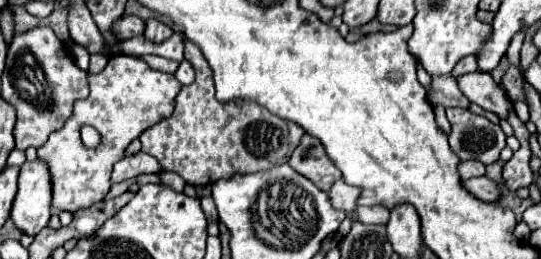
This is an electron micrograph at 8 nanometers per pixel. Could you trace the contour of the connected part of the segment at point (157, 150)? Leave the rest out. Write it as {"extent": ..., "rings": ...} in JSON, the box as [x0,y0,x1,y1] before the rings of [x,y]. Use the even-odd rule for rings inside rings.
{"extent":[141,40,305,186],"rings":[[[185,40],[185,60],[195,68],[195,82],[183,86],[171,118],[141,134],[143,152],[157,158],[163,170],[177,172],[191,186],[209,186],[231,174],[253,174],[277,164],[285,164],[305,134],[295,122],[273,116],[251,100],[221,102],[215,98],[213,74],[201,50]]]}

